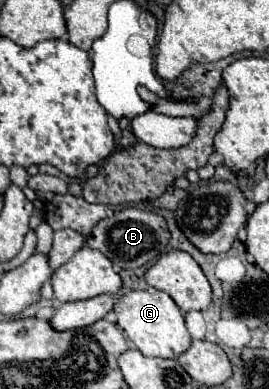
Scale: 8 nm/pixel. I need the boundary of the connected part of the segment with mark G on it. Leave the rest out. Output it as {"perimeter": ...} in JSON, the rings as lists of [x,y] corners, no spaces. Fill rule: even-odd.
{"perimeter":[[[128,290],[114,304],[114,312],[118,316],[118,326],[126,332],[126,336],[134,342],[134,346],[144,356],[160,356],[160,358],[178,358],[184,350],[188,350],[192,338],[184,326],[182,310],[176,302],[162,290]]]}

